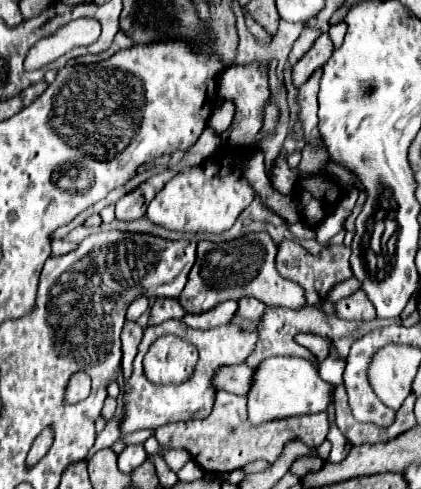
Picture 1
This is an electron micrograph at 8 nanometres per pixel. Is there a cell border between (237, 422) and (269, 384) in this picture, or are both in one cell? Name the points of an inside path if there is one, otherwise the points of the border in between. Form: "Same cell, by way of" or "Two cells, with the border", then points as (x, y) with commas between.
Two cells, with the border (247, 395), (247, 417), (249, 423), (254, 426), (327, 411)

